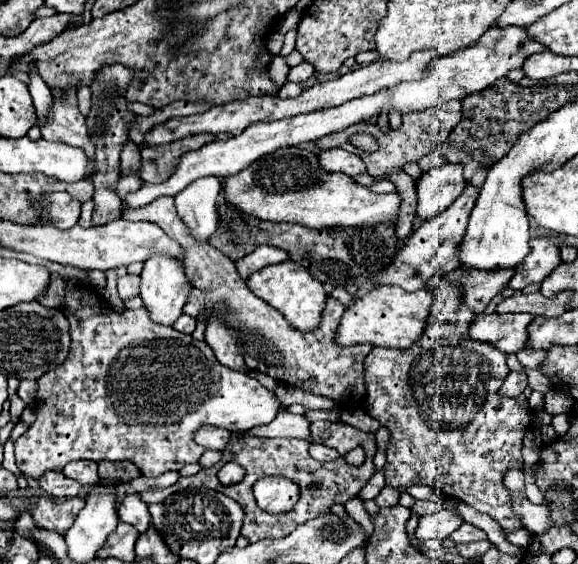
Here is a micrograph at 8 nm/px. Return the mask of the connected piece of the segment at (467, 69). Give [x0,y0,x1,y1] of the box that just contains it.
[121,26,543,210]

